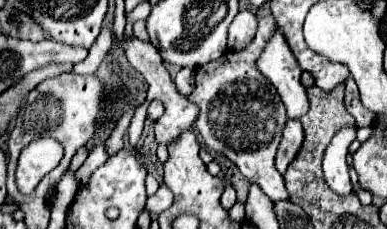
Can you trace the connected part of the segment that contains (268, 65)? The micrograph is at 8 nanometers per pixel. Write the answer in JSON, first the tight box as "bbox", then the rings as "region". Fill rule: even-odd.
{"bbox":[256,31,308,119],"region":[[[274,31],[270,41],[266,43],[266,49],[256,59],[256,67],[276,87],[290,119],[298,119],[308,111],[306,89],[300,83],[302,69],[292,55],[282,31]]]}

